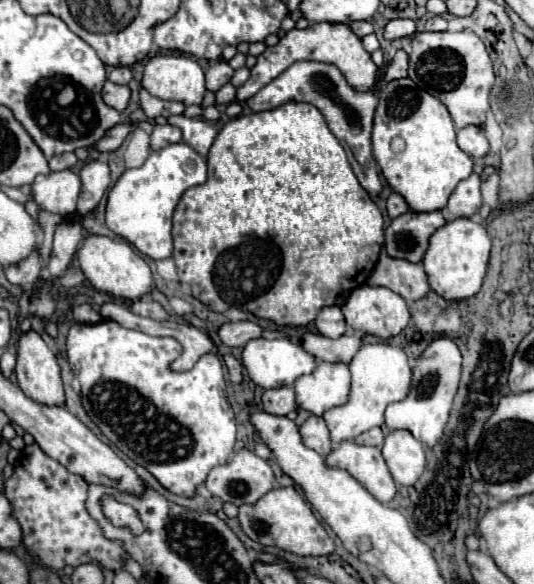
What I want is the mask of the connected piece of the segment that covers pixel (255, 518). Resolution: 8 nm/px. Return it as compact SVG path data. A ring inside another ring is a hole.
M275 488L257 504L243 504L239 508L239 522L243 532L251 540L257 538L257 542L263 546L279 546L299 556L325 556L335 552L335 542L315 518L309 502L305 502L295 488Z

